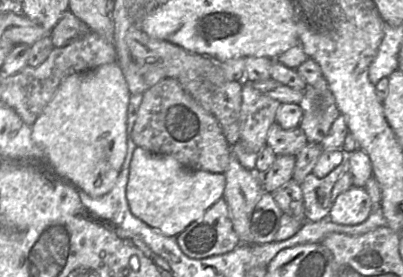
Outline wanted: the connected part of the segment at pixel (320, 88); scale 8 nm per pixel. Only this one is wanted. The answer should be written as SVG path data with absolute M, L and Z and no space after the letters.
M321 78L314 85L307 85L298 105L302 109L299 127L304 131L308 142L320 144L340 115L326 79Z

